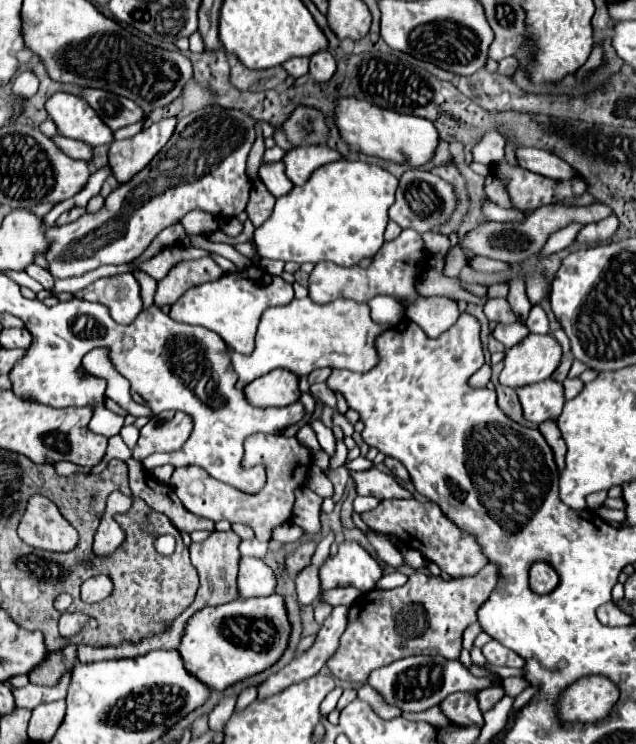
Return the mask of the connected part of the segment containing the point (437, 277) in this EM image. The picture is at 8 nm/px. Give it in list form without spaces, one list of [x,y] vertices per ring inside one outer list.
[[[429,269],[421,275],[421,279],[417,283],[417,291],[421,295],[427,295],[427,297],[429,295],[447,295],[451,299],[463,300],[481,306],[484,306],[488,301],[487,294],[483,297],[475,296],[461,287],[457,277],[447,277],[441,271],[435,271],[435,269]]]

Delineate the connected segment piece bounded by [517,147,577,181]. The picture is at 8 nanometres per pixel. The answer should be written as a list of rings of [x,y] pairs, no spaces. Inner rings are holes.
[[[517,149],[517,159],[521,167],[553,181],[567,181],[571,177],[577,177],[575,169],[571,169],[569,163],[561,161],[561,157],[555,157],[553,153],[545,153],[543,149]]]

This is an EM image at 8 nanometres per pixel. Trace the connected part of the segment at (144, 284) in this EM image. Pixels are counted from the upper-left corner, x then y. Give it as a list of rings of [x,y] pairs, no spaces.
[[[135,269],[135,271],[133,271],[133,275],[139,279],[143,305],[145,305],[145,307],[149,307],[149,305],[153,303],[153,295],[155,295],[155,291],[157,291],[157,281],[155,281],[151,275],[147,275],[145,271],[141,271],[141,269]]]

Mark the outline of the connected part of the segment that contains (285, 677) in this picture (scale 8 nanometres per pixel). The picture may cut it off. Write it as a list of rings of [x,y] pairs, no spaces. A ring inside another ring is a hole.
[[[339,605],[333,607],[331,615],[325,619],[325,623],[321,625],[319,633],[317,633],[317,641],[311,649],[307,649],[305,653],[297,655],[287,667],[283,667],[279,673],[271,675],[261,687],[259,687],[259,695],[257,699],[267,699],[275,693],[281,693],[283,689],[287,689],[293,683],[299,683],[303,679],[309,679],[313,675],[319,673],[319,669],[333,657],[333,653],[339,647],[341,635],[345,631],[347,625],[347,607]]]

